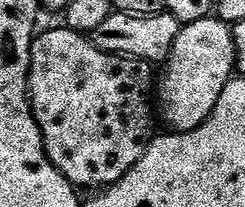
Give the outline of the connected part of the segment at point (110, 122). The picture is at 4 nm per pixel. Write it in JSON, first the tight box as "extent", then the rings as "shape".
{"extent":[28,28,154,188],"shape":[[[67,28],[60,30],[41,29],[36,37],[32,39],[32,51],[30,52],[30,72],[28,73],[28,98],[32,101],[32,115],[34,120],[38,120],[38,128],[42,132],[44,147],[48,153],[48,159],[70,180],[73,186],[83,188],[83,186],[96,186],[95,188],[107,188],[114,185],[126,172],[146,156],[146,148],[151,144],[154,131],[152,131],[152,112],[154,116],[154,76],[152,80],[153,63],[143,62],[141,58],[125,58],[123,54],[107,54],[102,52],[93,44],[91,37],[79,34]]]}

